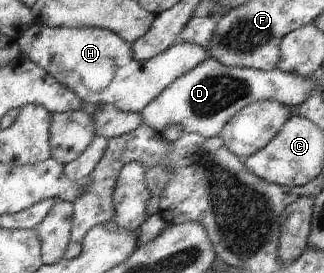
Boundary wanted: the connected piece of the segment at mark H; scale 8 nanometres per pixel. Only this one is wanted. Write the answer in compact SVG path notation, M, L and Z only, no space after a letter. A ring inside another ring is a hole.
M33 23L17 39L20 58L29 59L49 73L64 87L71 89L90 108L114 107L123 112L140 113L153 99L156 99L170 85L185 73L192 71L197 65L204 63L206 51L192 43L176 43L166 51L148 59L136 61L132 53L132 44L118 37L113 31L82 27L82 28L55 28L41 27Z

